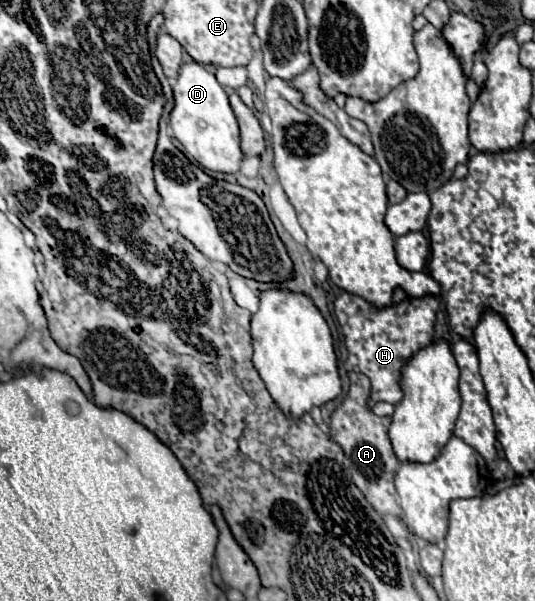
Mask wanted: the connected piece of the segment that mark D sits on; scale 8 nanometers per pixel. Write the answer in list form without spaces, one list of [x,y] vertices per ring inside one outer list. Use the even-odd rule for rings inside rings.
[[[183,63],[173,85],[175,107],[171,111],[171,129],[187,155],[205,169],[219,173],[239,173],[243,153],[239,143],[239,123],[235,119],[229,95],[217,83],[215,75],[199,63]]]

